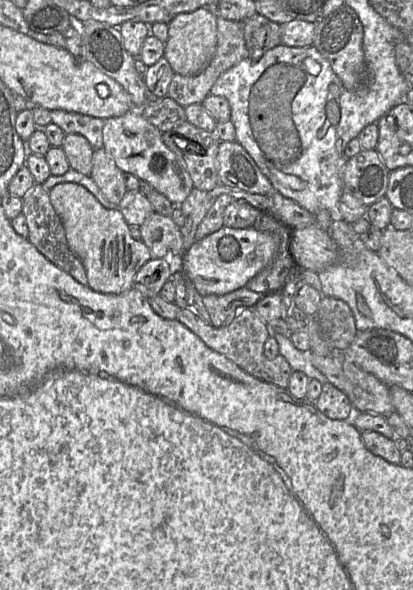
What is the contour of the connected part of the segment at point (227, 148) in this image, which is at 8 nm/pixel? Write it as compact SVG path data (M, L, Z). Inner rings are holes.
M221 141L218 147L217 161L221 185L266 196L270 196L274 191L269 179L237 141Z

